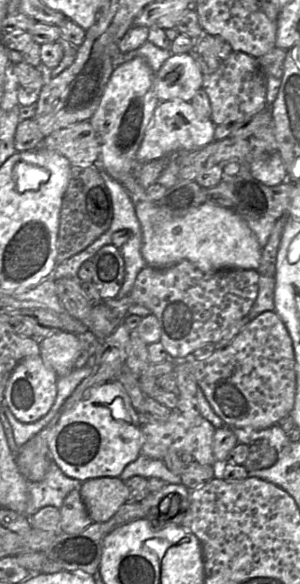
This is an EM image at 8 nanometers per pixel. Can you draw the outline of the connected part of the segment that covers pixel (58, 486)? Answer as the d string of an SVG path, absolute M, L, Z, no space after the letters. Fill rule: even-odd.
M51 461L49 469L42 481L28 482L29 500L25 515L29 518L46 506L60 508L66 496L75 489L80 489L82 483L66 476L61 469Z

